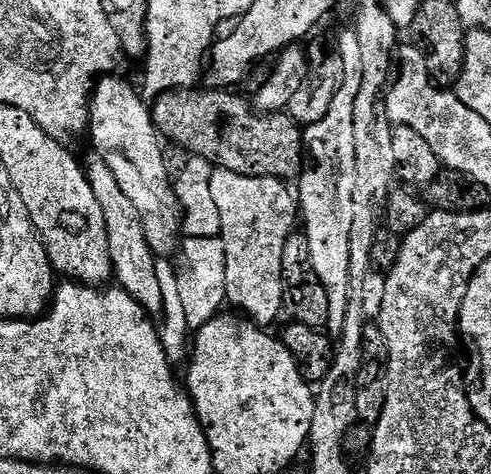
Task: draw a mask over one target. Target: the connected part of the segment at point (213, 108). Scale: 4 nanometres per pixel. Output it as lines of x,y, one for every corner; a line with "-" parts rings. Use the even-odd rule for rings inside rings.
231,89
199,90
167,91
150,104
151,120
164,140
172,139
188,156
209,161
220,171
284,181
300,174
305,163
303,132
290,115
256,113
248,100
247,104

